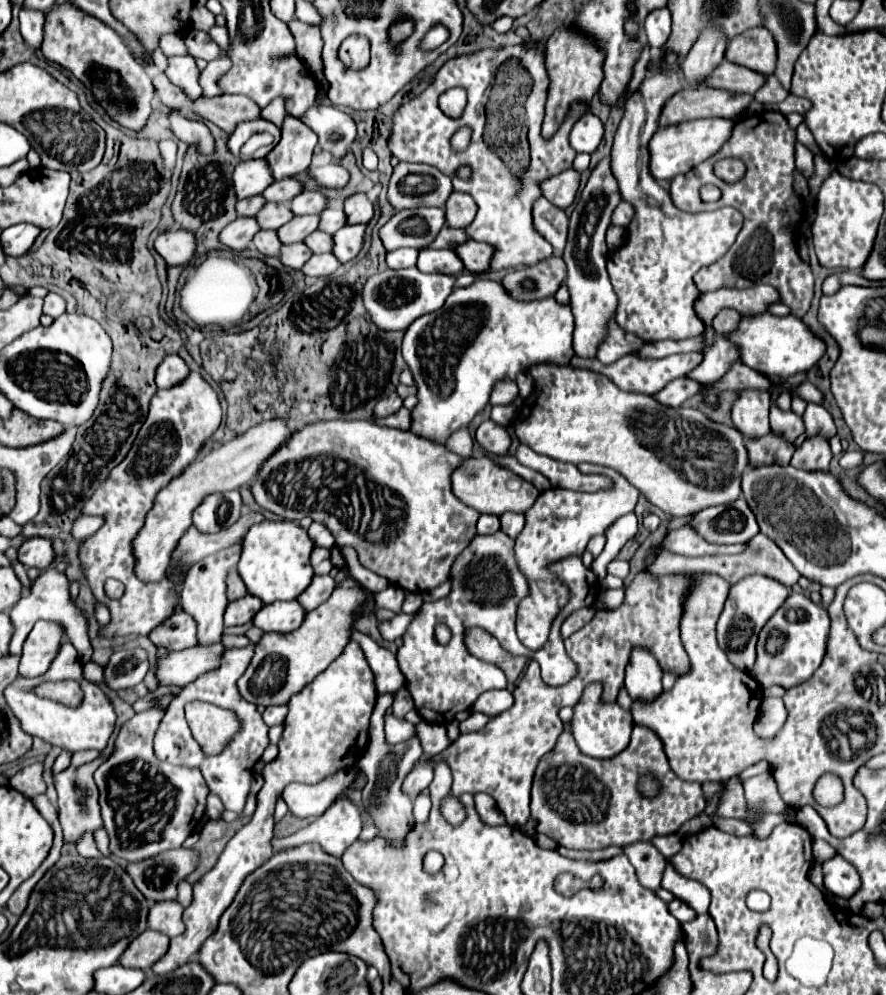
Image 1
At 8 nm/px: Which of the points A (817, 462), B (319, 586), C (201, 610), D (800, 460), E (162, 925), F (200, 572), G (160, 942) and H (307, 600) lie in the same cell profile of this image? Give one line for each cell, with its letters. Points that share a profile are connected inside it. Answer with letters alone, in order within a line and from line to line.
A D
B H
C F
E
G

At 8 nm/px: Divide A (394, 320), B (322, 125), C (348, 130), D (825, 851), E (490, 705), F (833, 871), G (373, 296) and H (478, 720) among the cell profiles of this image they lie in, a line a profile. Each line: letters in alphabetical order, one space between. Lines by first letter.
A G
B C
D
E
F
H

